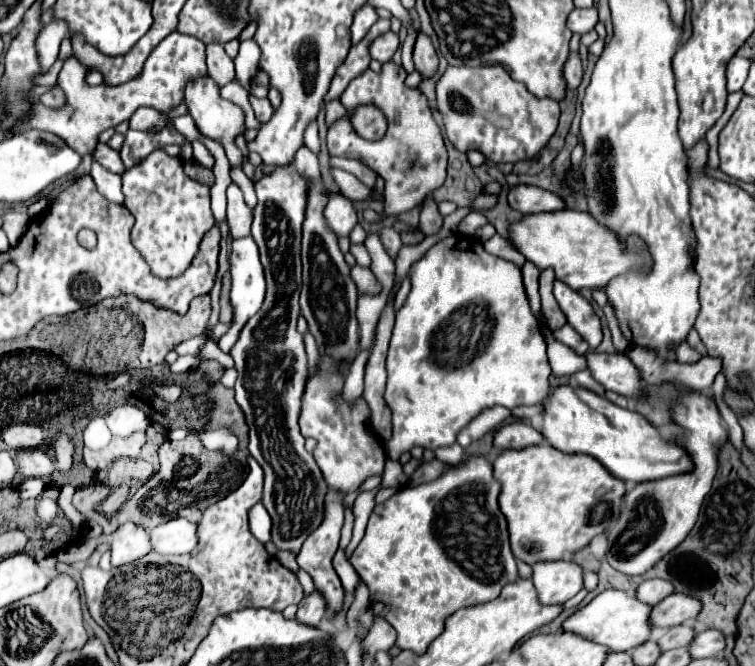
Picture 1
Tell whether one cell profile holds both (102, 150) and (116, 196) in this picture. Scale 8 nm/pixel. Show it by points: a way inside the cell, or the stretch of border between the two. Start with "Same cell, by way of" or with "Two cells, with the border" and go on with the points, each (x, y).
Two cells, with the border (94, 162), (100, 163), (105, 169), (107, 169), (107, 171), (119, 174), (120, 176)

